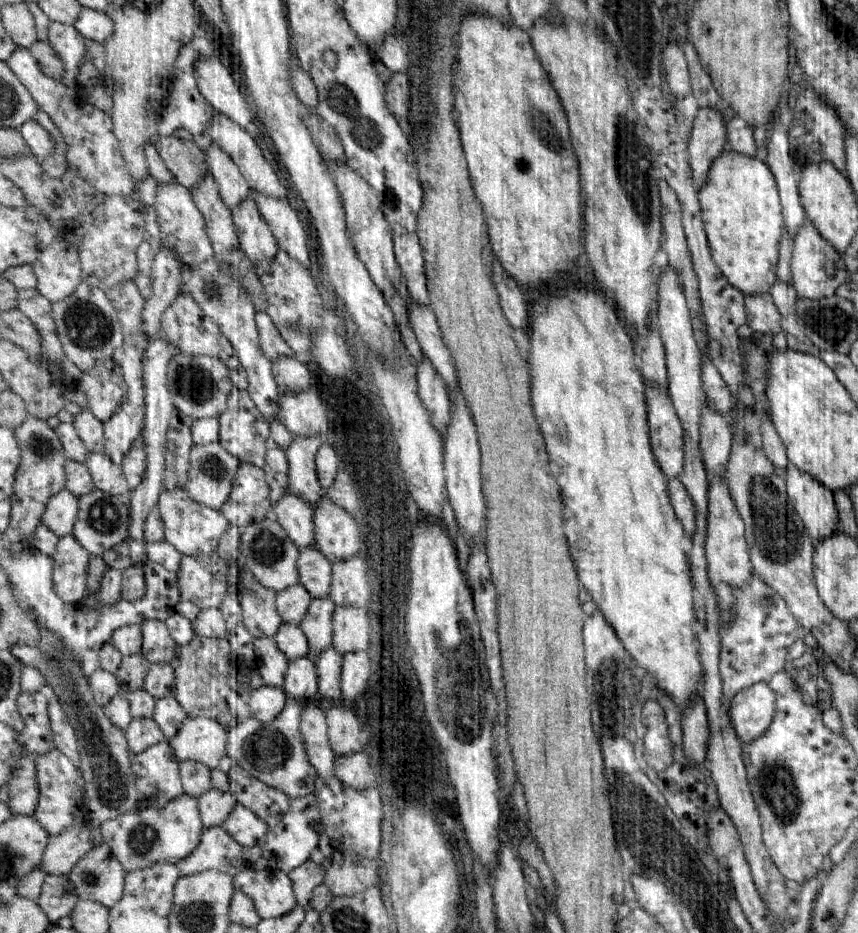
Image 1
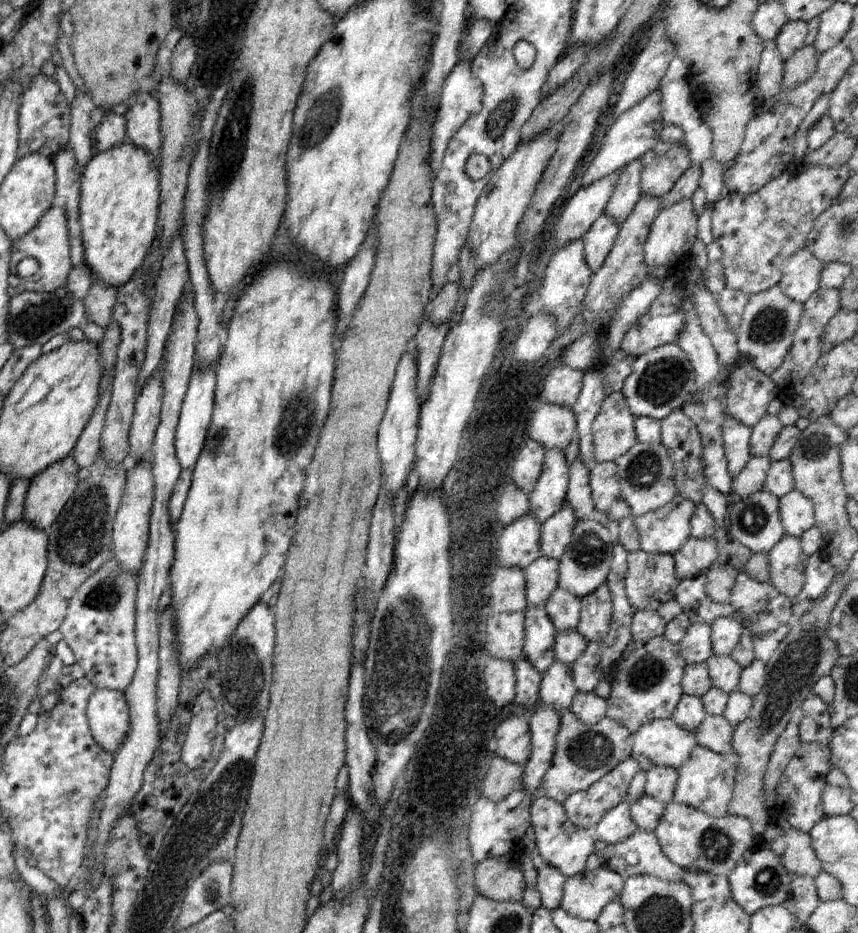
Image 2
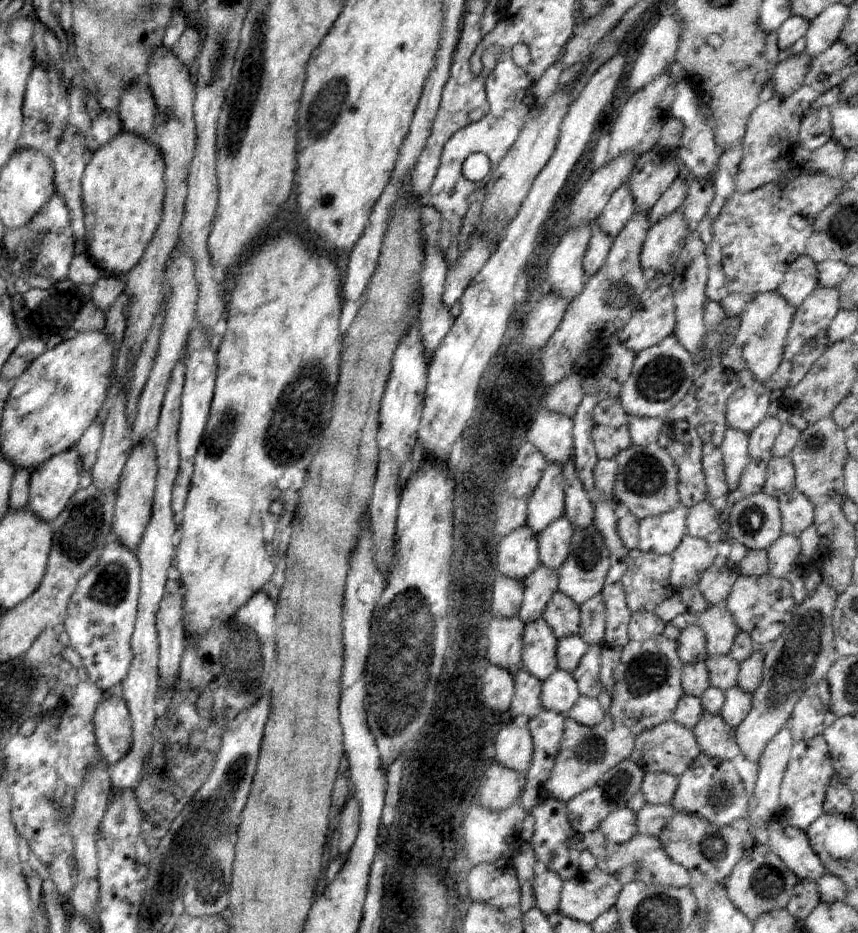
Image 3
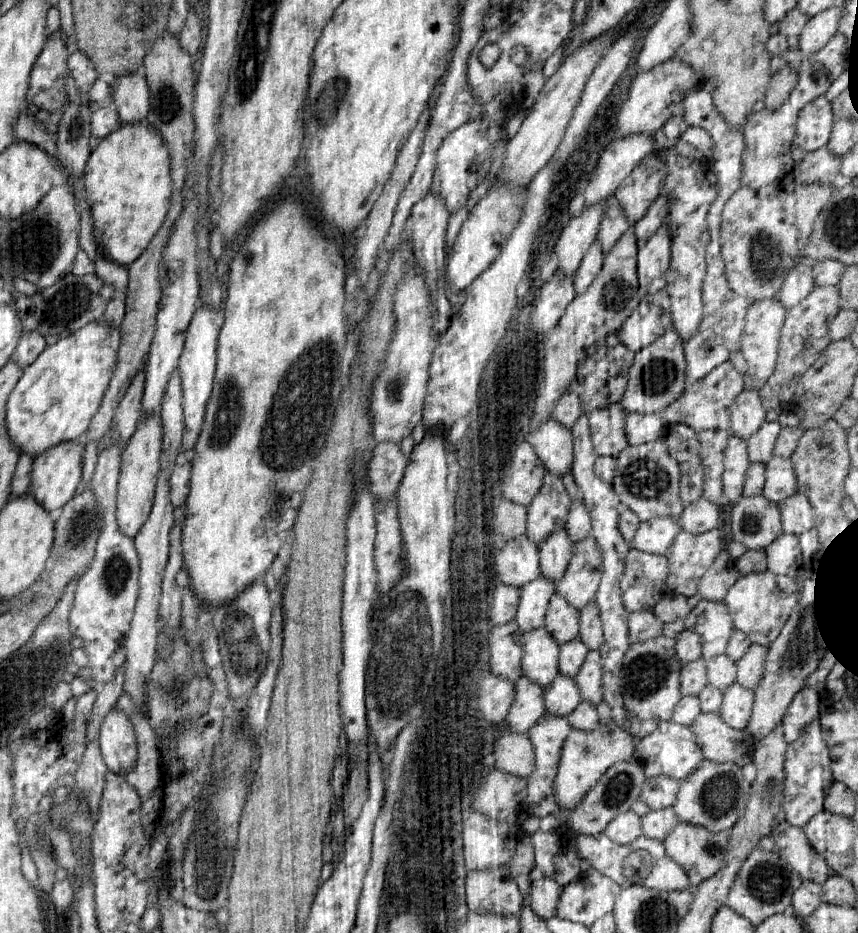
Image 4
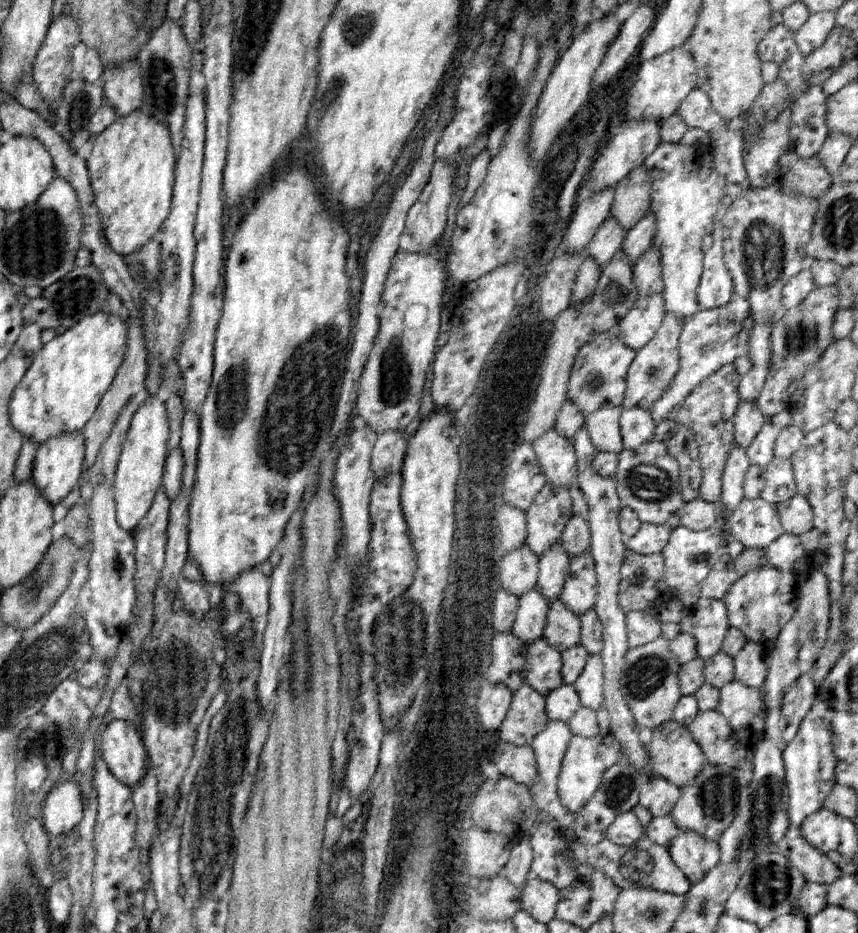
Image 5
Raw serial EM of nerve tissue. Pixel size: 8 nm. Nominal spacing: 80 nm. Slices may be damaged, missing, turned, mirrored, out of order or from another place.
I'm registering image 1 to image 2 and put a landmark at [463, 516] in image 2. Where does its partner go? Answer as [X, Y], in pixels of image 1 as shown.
[394, 516]

